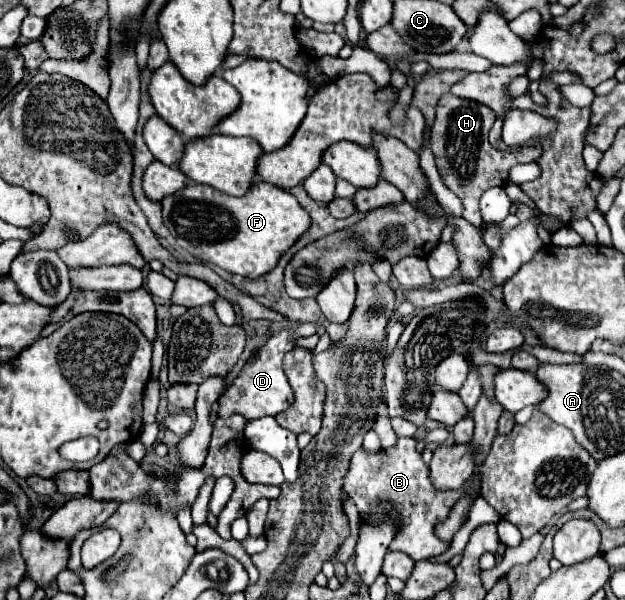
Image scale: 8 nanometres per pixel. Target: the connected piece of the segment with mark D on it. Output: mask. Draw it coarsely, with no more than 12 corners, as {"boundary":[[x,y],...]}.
{"boundary":[[315,323],[271,331],[219,397],[219,417],[275,417],[293,401],[281,369]]}

